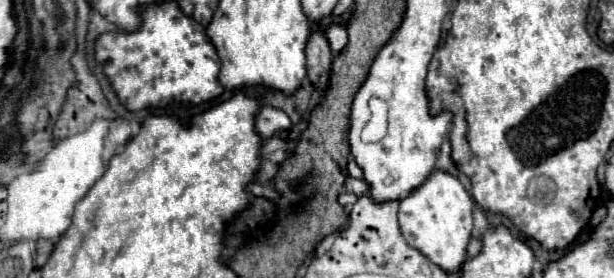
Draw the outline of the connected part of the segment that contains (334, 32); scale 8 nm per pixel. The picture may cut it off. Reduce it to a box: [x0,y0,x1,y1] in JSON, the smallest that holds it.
[325,23,347,55]

